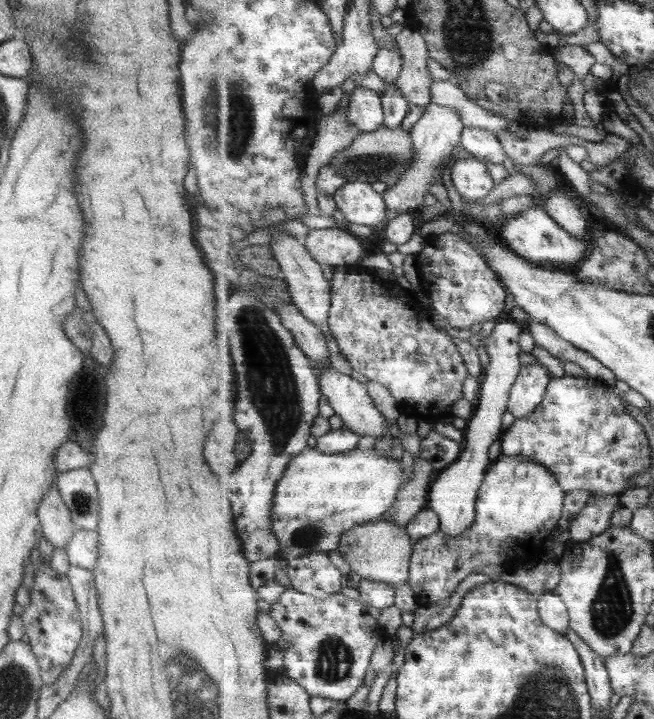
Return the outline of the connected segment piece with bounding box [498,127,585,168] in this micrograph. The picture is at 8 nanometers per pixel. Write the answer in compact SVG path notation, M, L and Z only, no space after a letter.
M533 127L524 138L519 138L511 132L502 132L498 137L503 143L507 156L512 159L515 168L531 166L551 148L559 146L577 148L585 144L585 139L573 135L560 135L549 131L548 128Z

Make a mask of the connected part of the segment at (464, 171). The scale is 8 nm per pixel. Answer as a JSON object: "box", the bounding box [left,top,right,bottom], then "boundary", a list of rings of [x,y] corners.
{"box":[451,157,496,201],"boundary":[[[477,157],[459,158],[451,167],[451,179],[458,194],[465,200],[479,201],[496,185],[489,168]]]}

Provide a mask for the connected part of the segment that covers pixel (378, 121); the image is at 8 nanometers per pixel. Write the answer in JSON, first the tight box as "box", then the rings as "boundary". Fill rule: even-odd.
{"box":[344,87,386,133],"boundary":[[[357,87],[349,97],[348,111],[344,115],[362,133],[375,132],[385,124],[386,115],[379,93]]]}

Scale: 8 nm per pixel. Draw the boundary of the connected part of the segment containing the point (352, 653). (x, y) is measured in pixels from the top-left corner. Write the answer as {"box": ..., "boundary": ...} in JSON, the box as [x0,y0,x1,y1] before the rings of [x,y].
{"box":[269,587,391,701],"boundary":[[[291,587],[282,594],[279,602],[270,606],[269,613],[282,630],[282,637],[276,645],[284,658],[283,669],[286,675],[296,680],[312,697],[348,701],[359,688],[364,686],[363,680],[365,680],[377,642],[391,639],[391,636],[386,634],[382,625],[379,624],[378,619],[371,616],[369,605],[365,606],[359,598],[350,599],[342,593],[320,599]]]}

